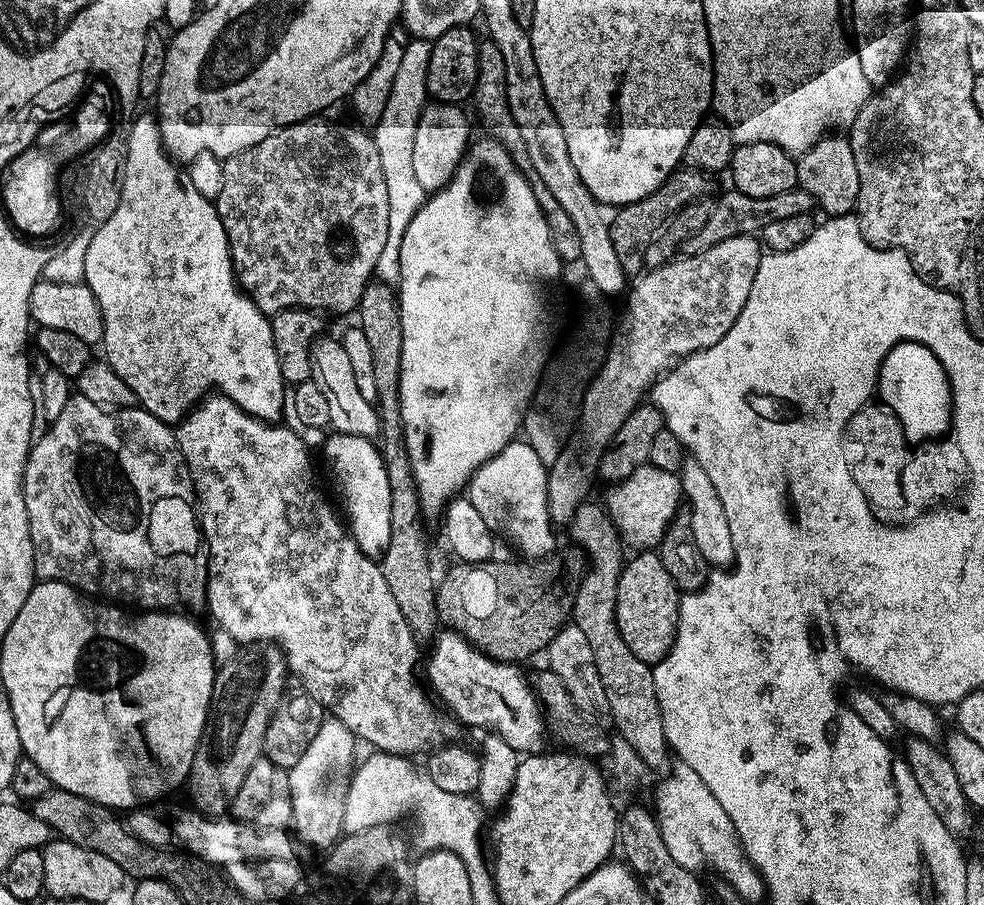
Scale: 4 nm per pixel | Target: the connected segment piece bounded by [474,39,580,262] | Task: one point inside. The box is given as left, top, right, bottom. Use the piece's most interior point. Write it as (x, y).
(491, 103)

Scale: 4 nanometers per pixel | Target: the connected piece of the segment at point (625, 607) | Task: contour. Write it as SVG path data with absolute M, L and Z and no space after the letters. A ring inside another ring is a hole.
M640 550L620 570L618 594L616 595L616 625L622 642L634 650L634 658L642 658L654 666L674 646L678 630L681 591L670 578L666 566L662 566L659 551Z

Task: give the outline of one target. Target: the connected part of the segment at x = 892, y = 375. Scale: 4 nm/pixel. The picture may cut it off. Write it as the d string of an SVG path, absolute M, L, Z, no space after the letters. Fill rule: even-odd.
M904 340L900 345L886 346L886 350L878 354L877 371L884 372L884 394L898 410L898 416L902 416L910 438L924 438L942 430L946 424L946 398L954 398L954 386L947 363L938 354L938 349L932 348L931 344L923 345L918 340Z

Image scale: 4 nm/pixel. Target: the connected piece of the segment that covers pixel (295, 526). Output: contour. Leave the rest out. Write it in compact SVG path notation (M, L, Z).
M209 394L174 428L180 453L184 455L184 465L188 467L188 473L192 479L194 507L200 521L202 543L208 553L206 608L207 611L212 611L212 616L216 619L215 627L232 634L241 645L257 642L278 644L288 660L289 673L295 679L297 676L304 683L301 685L324 707L325 713L344 722L357 741L365 740L366 743L373 744L371 747L375 751L412 758L415 757L415 752L426 751L427 753L429 750L459 741L460 731L462 731L460 721L437 707L433 697L426 691L425 685L421 681L421 685L416 681L416 659L420 656L418 650L420 648L410 626L407 625L406 618L402 616L398 608L398 602L394 600L390 592L390 586L386 584L381 565L371 560L366 554L362 554L362 550L358 550L345 521L341 519L338 512L338 517L336 517L331 502L316 489L316 472L312 469L312 456L308 453L303 438L299 436L301 433L295 427L292 427L293 429L283 428L282 425L283 423L280 422L259 420L246 414L246 410L242 410L230 398L219 394Z

